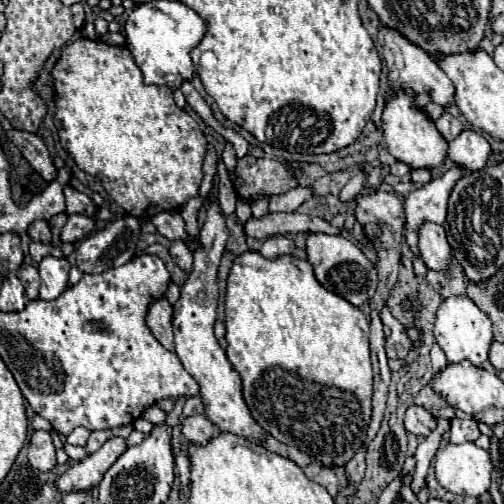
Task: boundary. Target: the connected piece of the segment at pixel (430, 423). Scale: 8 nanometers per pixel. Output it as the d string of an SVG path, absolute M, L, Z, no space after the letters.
M411 406L405 416L405 428L417 436L429 436L435 430L435 418L423 406Z

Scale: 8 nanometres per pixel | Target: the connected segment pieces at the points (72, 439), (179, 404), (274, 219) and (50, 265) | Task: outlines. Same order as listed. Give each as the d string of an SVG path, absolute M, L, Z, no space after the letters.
M75 428L75 430L67 436L67 442L69 442L69 444L75 444L75 446L85 446L87 438L89 438L89 430L85 430L85 428Z
M179 398L177 402L175 402L175 406L173 406L173 410L167 414L167 418L165 418L165 426L177 426L179 424L179 418L181 418L181 410L183 410L183 404L185 404L185 398Z
M267 212L261 218L251 216L245 226L245 234L257 240L263 240L276 234L297 234L297 232L325 232L325 234L337 234L339 230L327 224L325 220L309 214L283 214L283 212Z
M45 256L39 262L39 274L41 274L39 298L43 300L57 298L69 284L69 270L71 270L71 264L67 258Z

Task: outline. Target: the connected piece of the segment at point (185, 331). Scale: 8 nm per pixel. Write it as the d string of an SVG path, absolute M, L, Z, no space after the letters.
M211 204L207 210L207 222L199 234L199 248L193 252L193 270L189 278L181 286L181 296L173 304L173 334L175 334L175 354L181 360L183 368L197 380L201 392L199 396L205 400L205 414L209 420L217 424L221 432L231 432L253 440L253 430L261 430L249 408L245 406L241 394L241 378L233 370L231 362L227 360L223 348L219 346L213 324L217 316L217 268L227 242L227 228L223 220L223 212L219 204Z

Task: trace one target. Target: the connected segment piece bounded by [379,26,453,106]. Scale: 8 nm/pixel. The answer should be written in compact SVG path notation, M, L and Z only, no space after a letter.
M379 26L379 34L383 34L383 38L379 40L383 44L383 58L389 68L389 88L391 90L411 88L417 94L429 94L431 100L441 106L453 104L453 84L449 82L449 78L445 78L445 72L437 66L437 62L421 46L409 42L401 32L387 28L387 26Z

